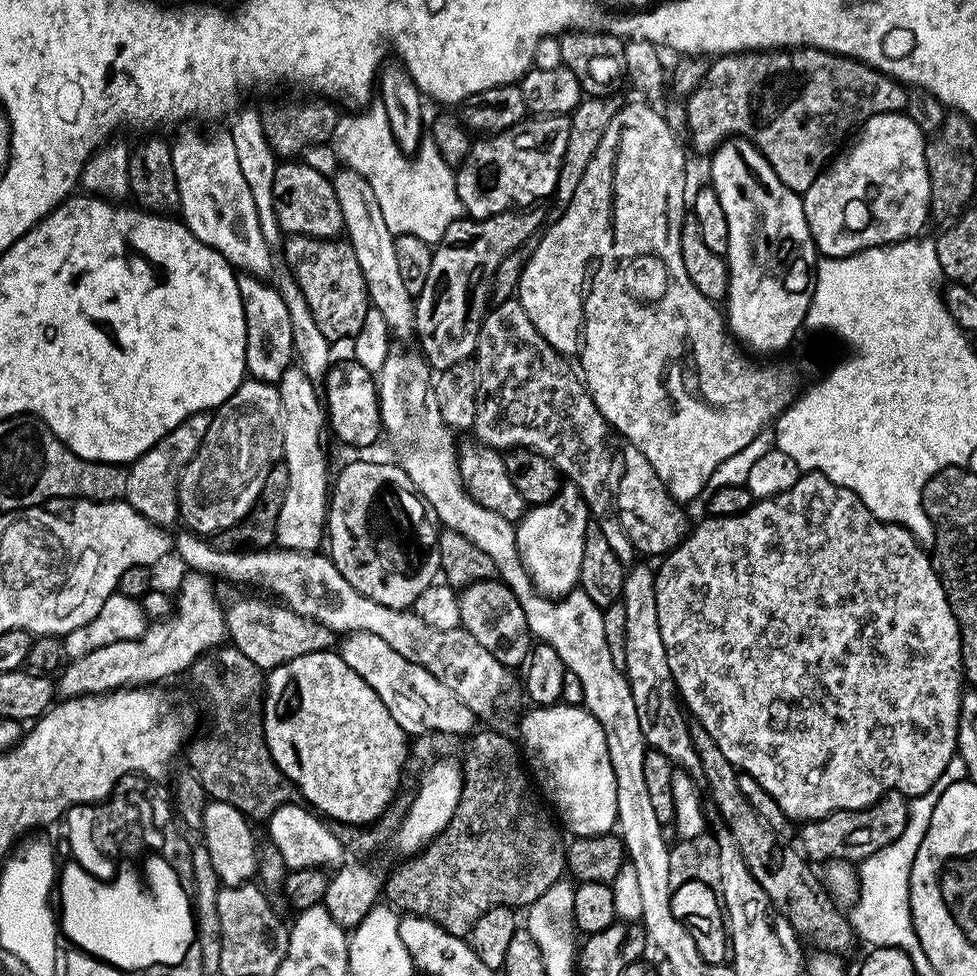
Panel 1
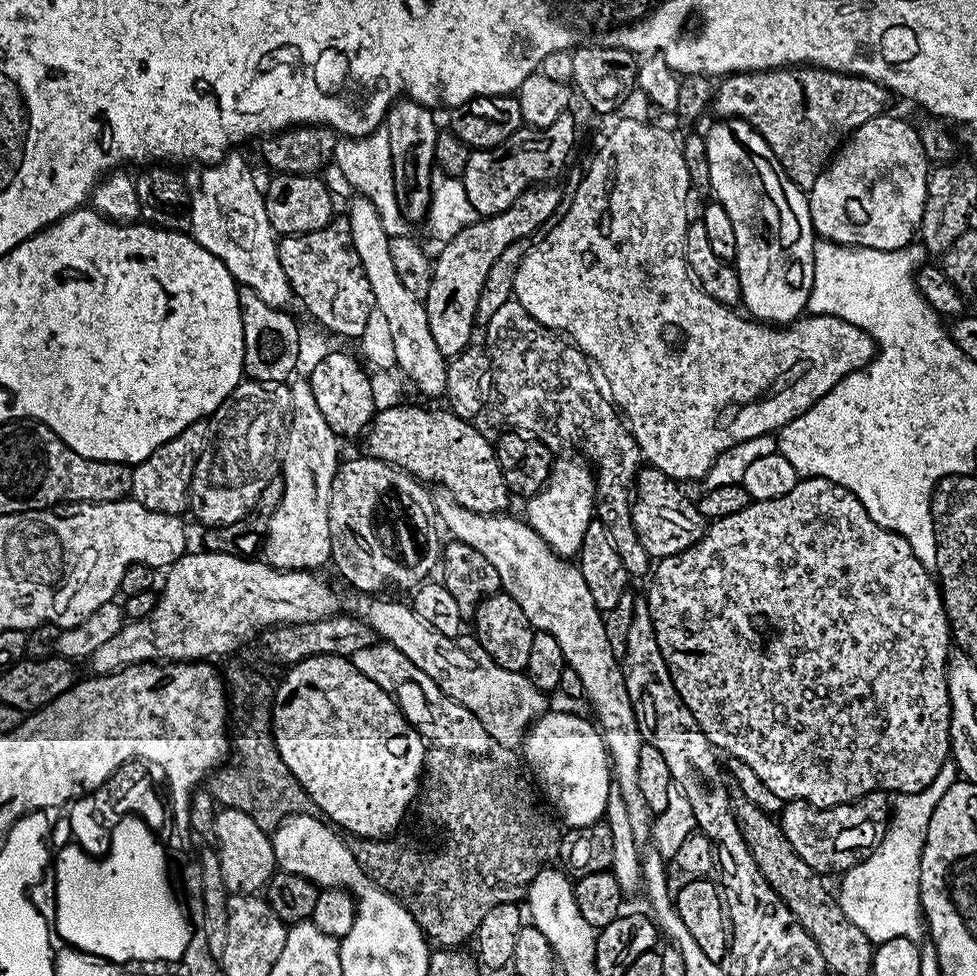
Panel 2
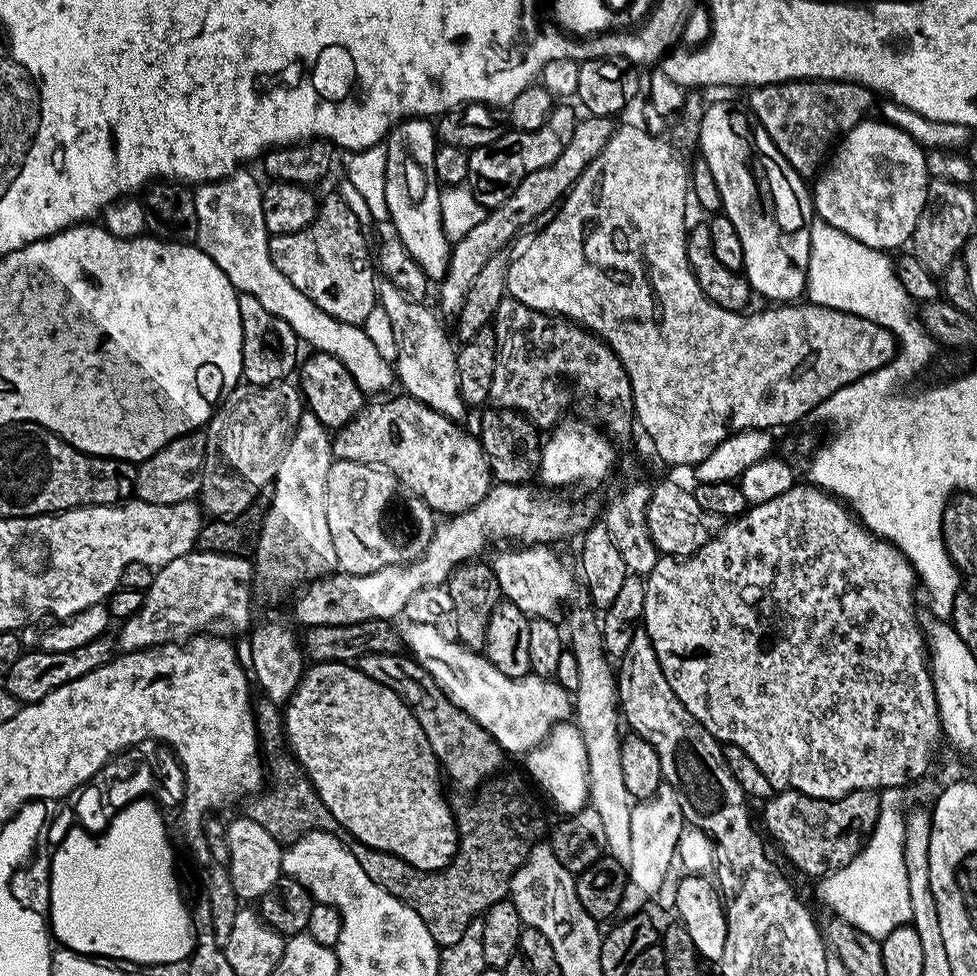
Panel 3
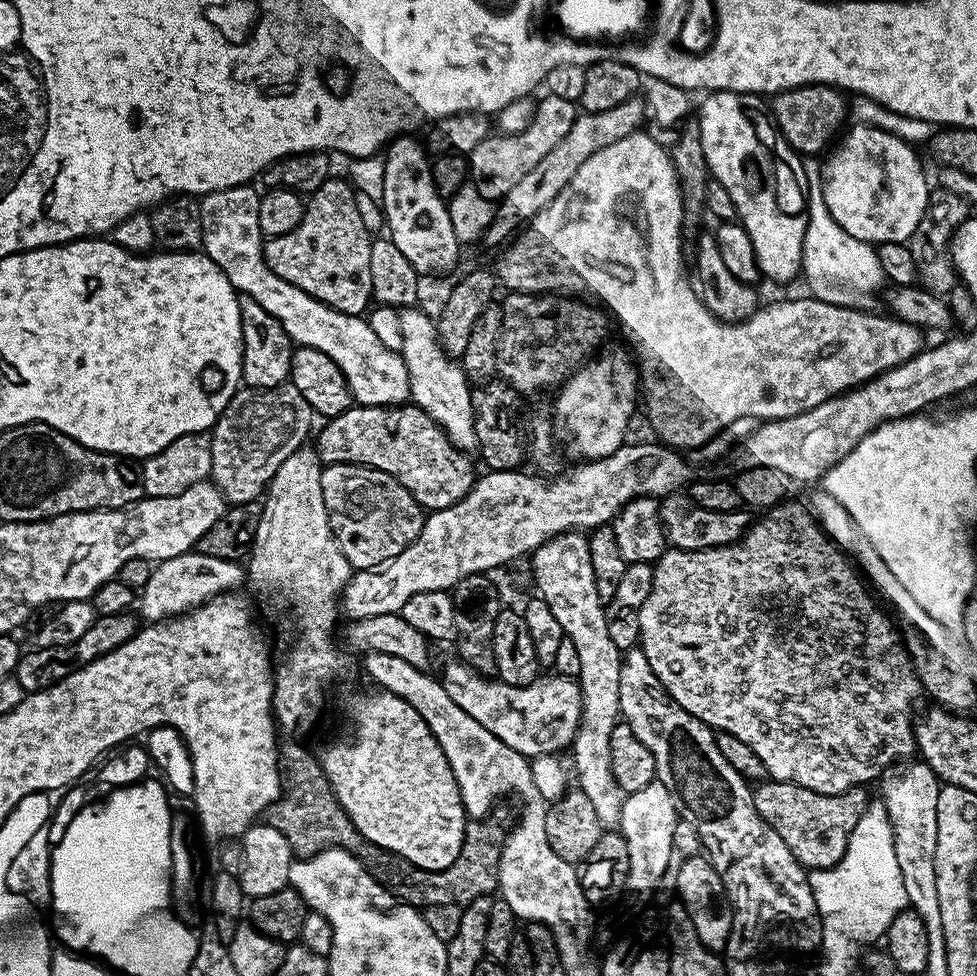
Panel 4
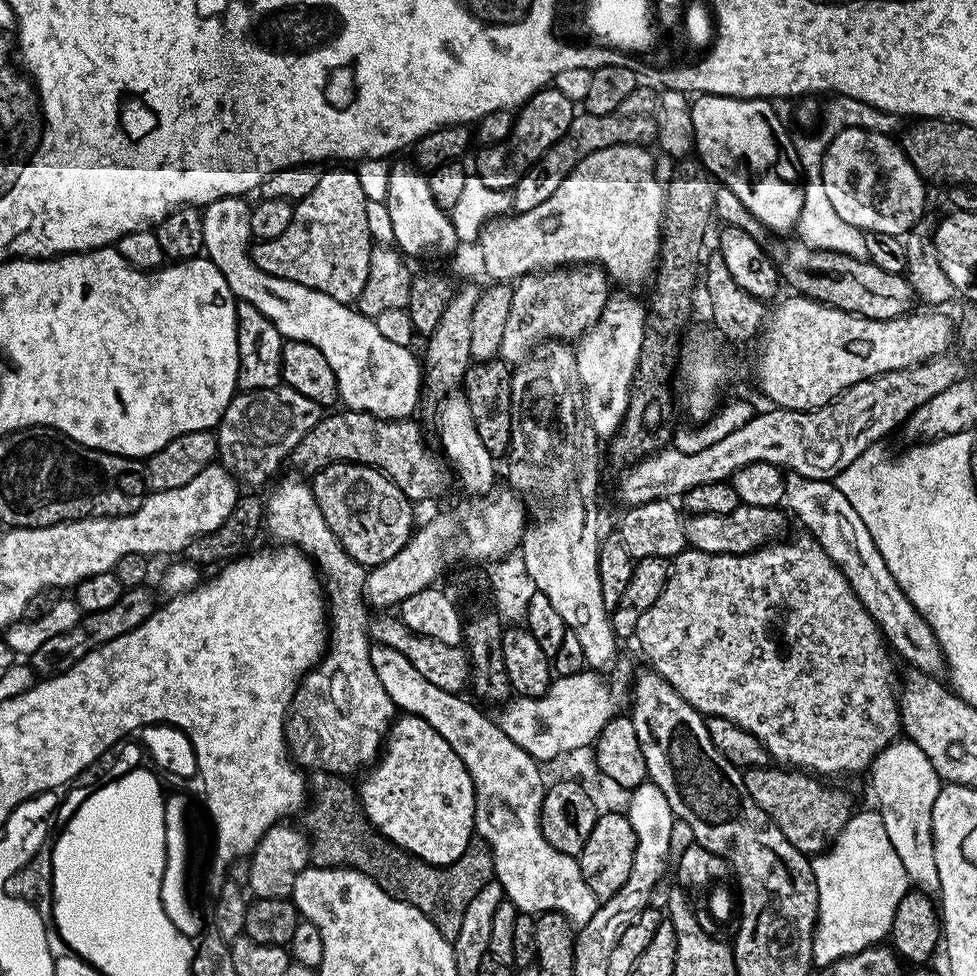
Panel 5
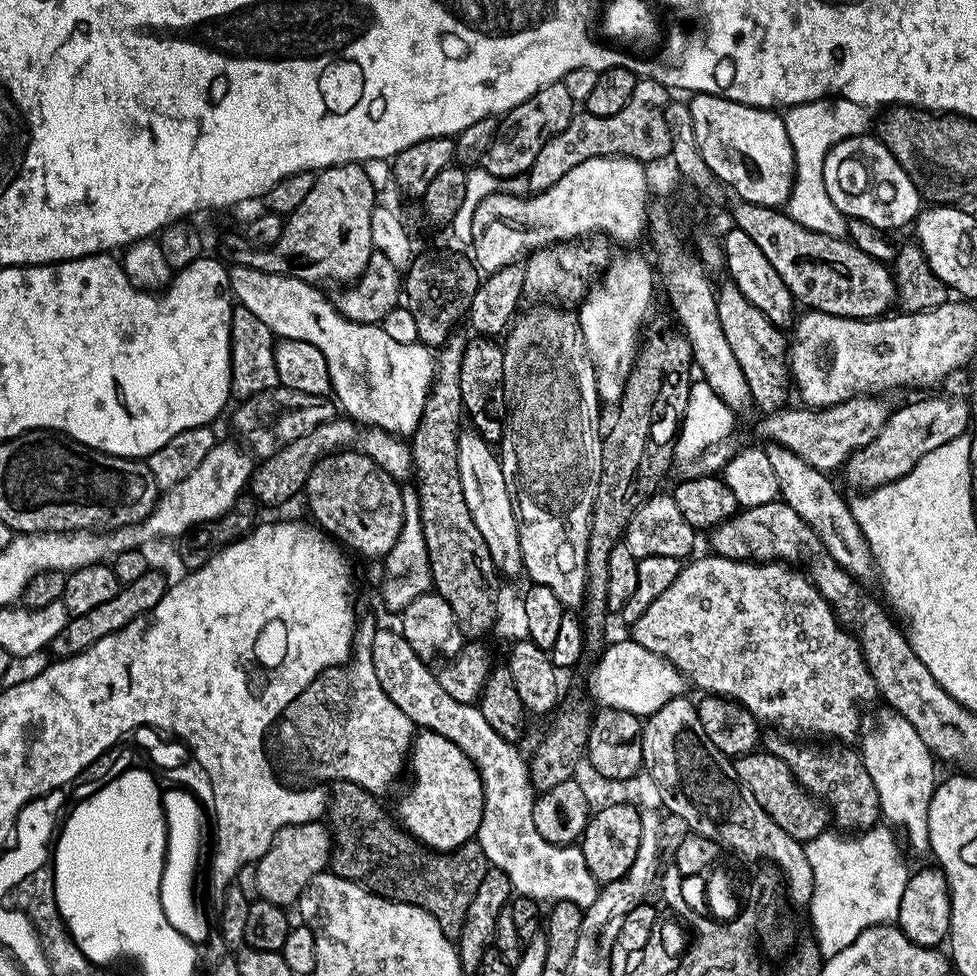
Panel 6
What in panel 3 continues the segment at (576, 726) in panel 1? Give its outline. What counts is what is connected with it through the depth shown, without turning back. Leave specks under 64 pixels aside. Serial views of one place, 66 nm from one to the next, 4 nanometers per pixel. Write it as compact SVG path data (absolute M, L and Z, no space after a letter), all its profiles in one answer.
M575 723L556 724L548 737L527 754L526 761L529 772L527 775L531 783L552 799L553 806L560 814L580 812L589 803L586 742L582 742L582 734L577 730Z

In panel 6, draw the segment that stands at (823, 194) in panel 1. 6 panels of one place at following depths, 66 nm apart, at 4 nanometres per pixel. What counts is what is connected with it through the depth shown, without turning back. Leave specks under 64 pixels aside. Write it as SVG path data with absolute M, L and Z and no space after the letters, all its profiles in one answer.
M872 134L851 136L826 154L826 194L845 218L861 220L881 230L911 225L922 211L922 197L914 182L898 166L894 154Z

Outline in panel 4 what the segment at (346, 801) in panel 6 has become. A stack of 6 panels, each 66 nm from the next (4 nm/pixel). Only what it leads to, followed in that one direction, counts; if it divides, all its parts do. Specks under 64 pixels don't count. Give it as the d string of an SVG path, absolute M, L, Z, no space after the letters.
M281 743L278 751L286 773L286 791L269 806L266 822L274 826L274 830L286 838L286 842L290 842L297 857L317 856L325 848L344 848L358 857L365 866L376 864L375 875L385 889L393 897L396 895L397 901L411 904L417 909L430 930L434 930L434 934L438 934L438 938L445 942L458 934L458 926L462 926L462 914L470 902L479 896L492 896L497 891L505 829L489 822L469 823L459 858L446 870L427 872L364 839L346 810L342 810L324 768L315 755L312 757L300 744Z

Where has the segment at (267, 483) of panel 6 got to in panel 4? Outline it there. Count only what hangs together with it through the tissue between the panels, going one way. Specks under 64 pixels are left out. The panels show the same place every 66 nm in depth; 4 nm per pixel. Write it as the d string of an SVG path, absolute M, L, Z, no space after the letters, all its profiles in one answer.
M411 402L391 406L362 404L347 408L342 414L329 416L323 421L324 429L320 432L318 451L321 465L361 464L374 470L382 470L397 480L424 510L449 508L466 495L476 483L477 473L472 473L472 464L468 461L469 453L456 448L448 440L444 430L422 409Z

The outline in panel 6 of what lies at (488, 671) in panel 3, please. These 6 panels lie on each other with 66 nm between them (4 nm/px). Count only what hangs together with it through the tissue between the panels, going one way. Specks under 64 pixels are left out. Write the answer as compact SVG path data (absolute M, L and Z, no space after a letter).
M631 638L605 645L598 659L588 692L599 707L628 710L635 716L647 718L666 702L679 699L687 693L688 680L680 669Z

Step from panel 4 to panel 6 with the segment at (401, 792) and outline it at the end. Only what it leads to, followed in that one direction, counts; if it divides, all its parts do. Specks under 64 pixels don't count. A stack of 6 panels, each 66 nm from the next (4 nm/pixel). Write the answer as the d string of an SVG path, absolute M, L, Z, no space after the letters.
M417 731L411 741L410 768L412 766L412 789L400 800L399 823L409 836L419 840L433 852L452 852L467 840L476 839L476 831L486 810L484 803L484 780L476 769L476 763L465 754L450 738L437 732Z

